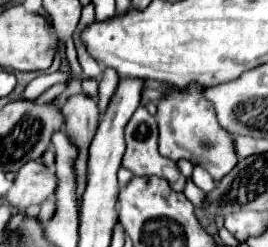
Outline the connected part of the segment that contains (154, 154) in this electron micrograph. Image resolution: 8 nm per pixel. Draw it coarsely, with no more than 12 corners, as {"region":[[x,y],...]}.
{"region":[[138,107],[122,167],[184,191],[176,161],[158,153],[156,119]]}

